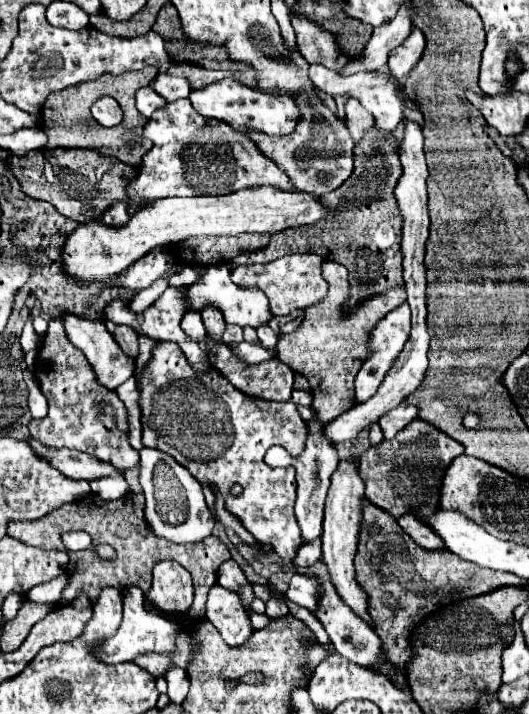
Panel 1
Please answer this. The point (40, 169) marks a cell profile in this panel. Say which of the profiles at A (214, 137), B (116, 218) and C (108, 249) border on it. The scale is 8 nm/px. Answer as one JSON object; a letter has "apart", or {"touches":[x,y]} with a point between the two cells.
{"A":{"touches":[129,182]},"B":{"touches":[110,206]},"C":{"touches":[89,223]}}

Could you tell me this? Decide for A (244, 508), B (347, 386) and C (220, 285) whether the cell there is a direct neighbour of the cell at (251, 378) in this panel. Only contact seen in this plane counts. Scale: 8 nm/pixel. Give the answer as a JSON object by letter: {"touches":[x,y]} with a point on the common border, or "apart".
{"A":{"touches":[242,391]},"B":{"touches":[286,363]},"C":{"touches":[209,360]}}

